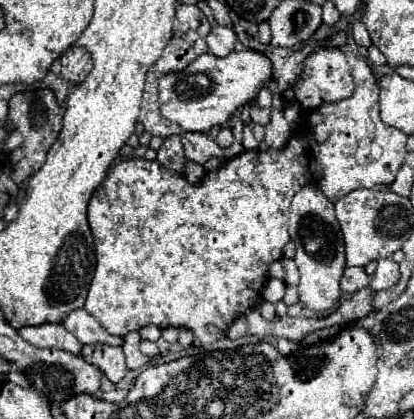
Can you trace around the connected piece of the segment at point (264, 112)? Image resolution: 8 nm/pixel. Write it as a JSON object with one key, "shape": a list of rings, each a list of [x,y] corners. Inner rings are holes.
{"shape":[[[256,100],[250,102],[250,118],[252,118],[252,122],[258,122],[258,124],[266,126],[268,124],[268,116],[270,116],[270,110],[268,108],[258,106]]]}

